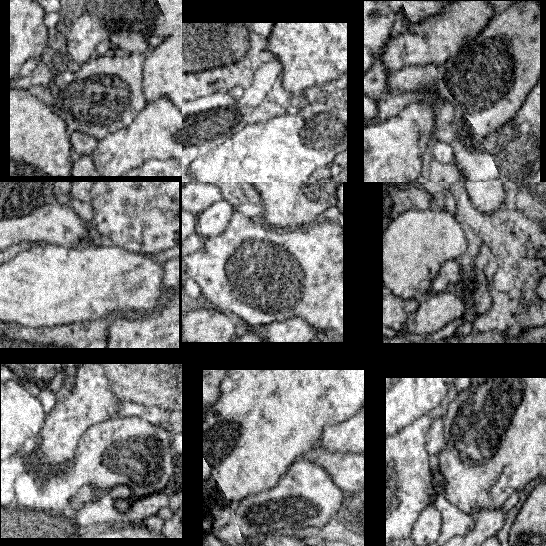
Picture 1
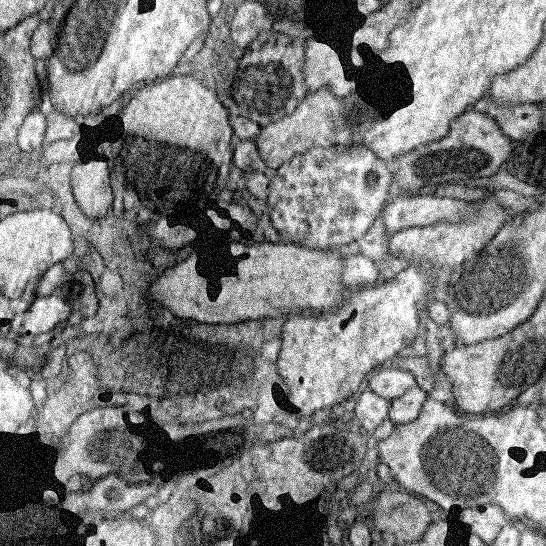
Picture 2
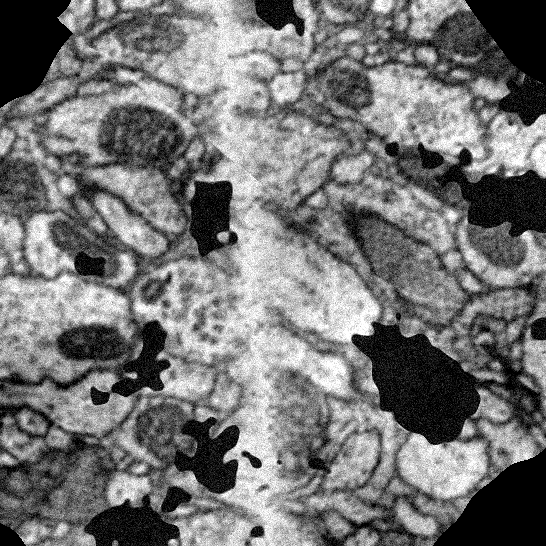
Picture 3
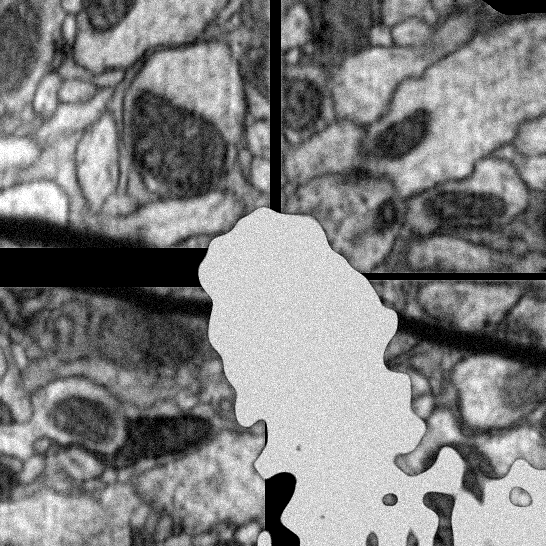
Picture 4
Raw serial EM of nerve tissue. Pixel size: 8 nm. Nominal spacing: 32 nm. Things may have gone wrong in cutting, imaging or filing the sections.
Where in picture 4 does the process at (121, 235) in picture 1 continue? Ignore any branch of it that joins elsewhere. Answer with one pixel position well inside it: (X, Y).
(349, 223)

